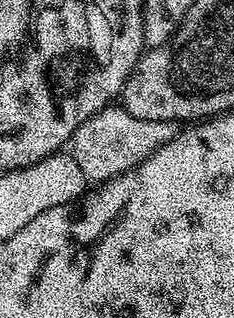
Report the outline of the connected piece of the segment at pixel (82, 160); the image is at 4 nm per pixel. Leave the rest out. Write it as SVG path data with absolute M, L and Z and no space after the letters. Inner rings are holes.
M111 105L96 112L78 127L69 141L68 151L89 182L103 183L140 165L177 132L177 124L173 121L138 119L123 106Z

